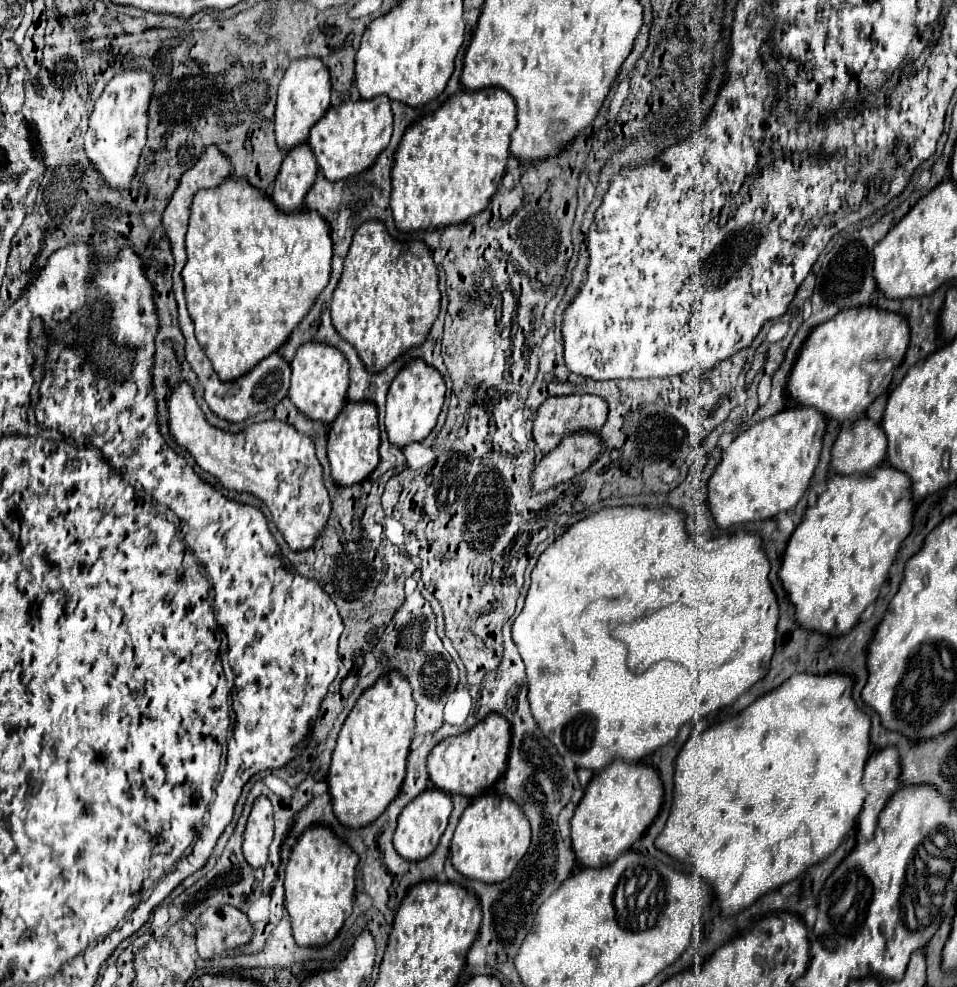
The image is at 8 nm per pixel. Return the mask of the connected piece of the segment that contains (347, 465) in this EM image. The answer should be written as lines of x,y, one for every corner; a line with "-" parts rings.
348,402
344,406
344,412
338,414
328,432
328,460
332,466
334,482
340,486
364,482
380,462
378,446
380,446
380,428
378,428
378,410
374,408
374,404

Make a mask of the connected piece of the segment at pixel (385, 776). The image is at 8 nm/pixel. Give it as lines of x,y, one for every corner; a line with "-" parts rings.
398,672
382,676
370,686
348,714
332,754
328,788
336,818
346,828
372,824
398,796
406,776
406,758
414,734
414,698
410,684

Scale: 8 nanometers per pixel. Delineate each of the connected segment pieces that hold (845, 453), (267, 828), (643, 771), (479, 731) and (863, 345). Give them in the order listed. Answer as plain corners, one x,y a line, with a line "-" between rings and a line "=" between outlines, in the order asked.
870,418
858,420
854,428
842,428
828,466
830,474
858,474
882,464
886,456
886,434
=
260,796
254,802
244,832
244,858
252,868
266,866
272,836
274,836
274,810
270,800
=
614,760
602,772
598,772
580,804
576,806
572,818
572,850
576,860
586,868
602,868
612,864
622,852
646,832
646,828
656,818
662,804
664,788
658,770
650,764
630,764
624,760
=
488,714
480,724
472,730
446,738
434,746
428,756
428,774
434,786
448,794
460,794
466,798
474,798
486,792
504,772
508,764
508,748
510,748
510,724
500,714
=
872,306
842,310
838,316
810,332
792,366
786,390
800,406
816,408
836,422
856,422
876,398
874,392
868,392
870,376
862,370
862,362
888,358
894,364
900,364
908,342
908,320
900,314
884,312

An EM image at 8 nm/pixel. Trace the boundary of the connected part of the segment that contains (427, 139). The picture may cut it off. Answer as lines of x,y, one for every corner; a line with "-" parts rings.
502,88
452,96
442,108
414,122
392,166
394,222
402,232
460,224
480,214
506,172
510,134
516,128
516,102

